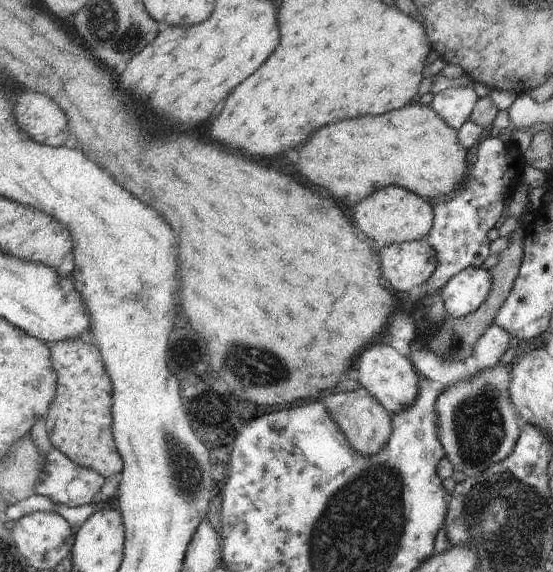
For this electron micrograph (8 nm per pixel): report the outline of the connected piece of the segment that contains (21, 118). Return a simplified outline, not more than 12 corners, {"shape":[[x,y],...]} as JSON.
{"shape":[[26,91],[16,121],[32,141],[60,147],[68,139],[64,111]]}

